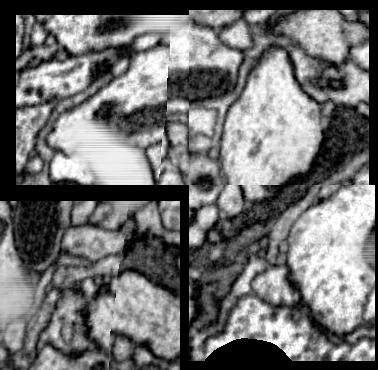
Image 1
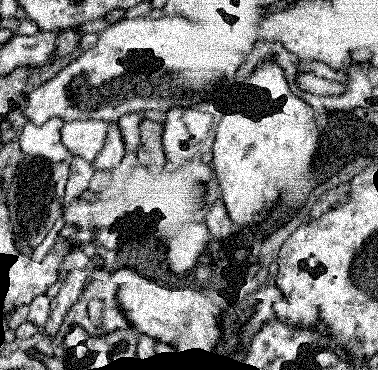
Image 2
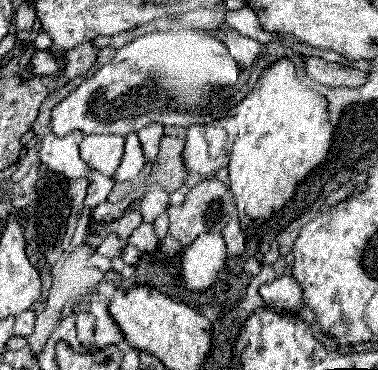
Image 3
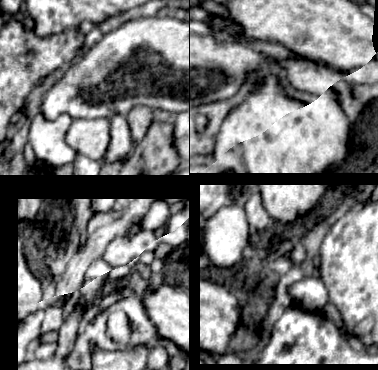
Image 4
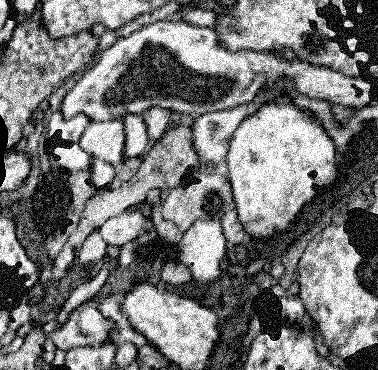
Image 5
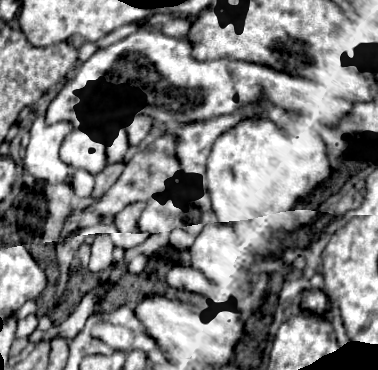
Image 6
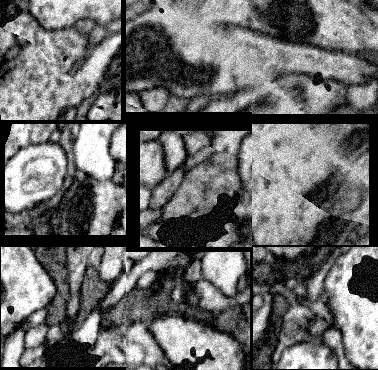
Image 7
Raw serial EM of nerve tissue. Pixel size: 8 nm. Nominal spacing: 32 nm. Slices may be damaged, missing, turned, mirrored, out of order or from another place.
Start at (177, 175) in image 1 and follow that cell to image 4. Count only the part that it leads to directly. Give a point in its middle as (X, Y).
(159, 215)

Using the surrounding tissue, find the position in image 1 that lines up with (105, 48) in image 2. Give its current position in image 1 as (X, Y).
(136, 75)

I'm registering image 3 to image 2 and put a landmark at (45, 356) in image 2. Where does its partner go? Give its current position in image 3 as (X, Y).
(31, 368)

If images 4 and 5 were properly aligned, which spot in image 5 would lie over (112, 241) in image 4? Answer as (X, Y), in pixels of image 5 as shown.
(108, 220)

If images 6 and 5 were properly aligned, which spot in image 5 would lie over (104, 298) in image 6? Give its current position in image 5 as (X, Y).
(94, 292)

